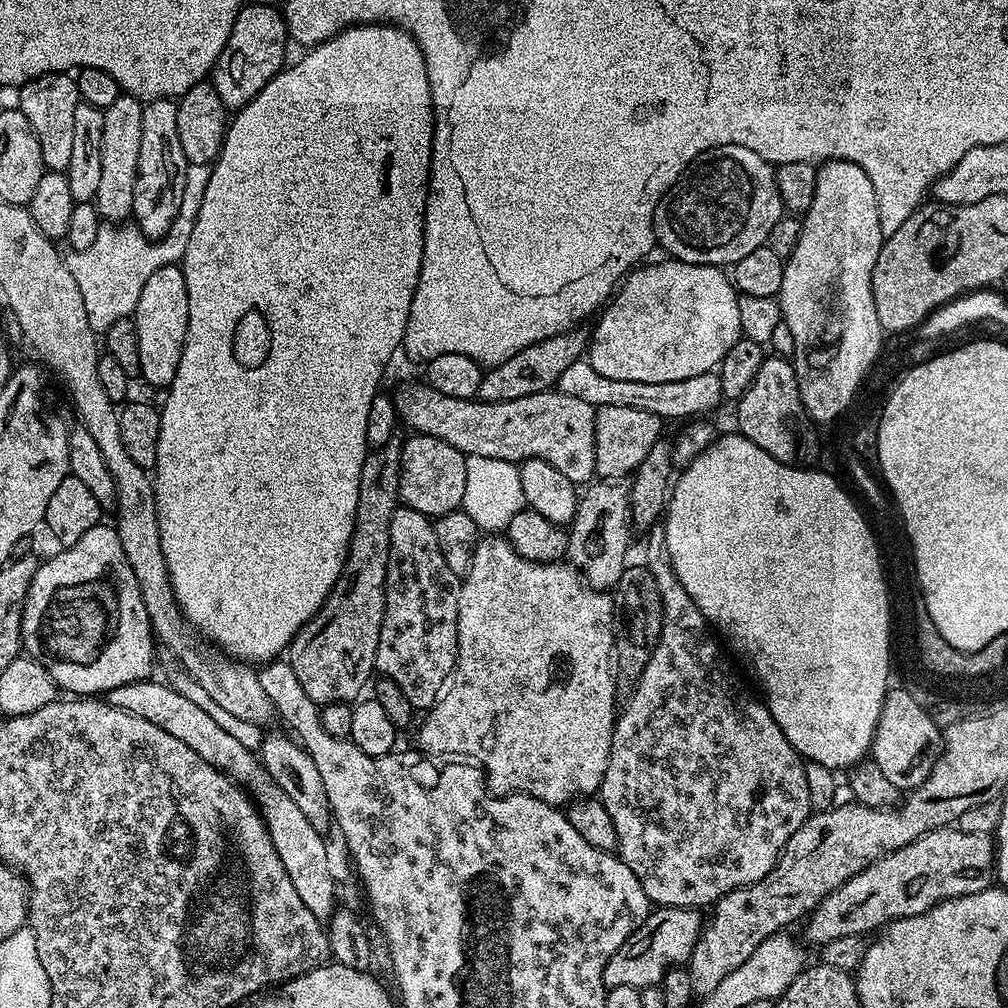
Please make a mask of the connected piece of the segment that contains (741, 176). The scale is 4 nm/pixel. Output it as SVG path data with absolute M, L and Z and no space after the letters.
M723 144L707 148L688 163L684 173L664 192L652 219L652 230L657 245L665 248L669 257L691 264L735 266L750 250L761 247L774 229L774 224L785 215L786 209L778 194L774 168L754 150L737 144Z

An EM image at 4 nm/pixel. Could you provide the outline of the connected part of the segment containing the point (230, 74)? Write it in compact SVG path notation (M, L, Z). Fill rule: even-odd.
M245 3L234 18L230 38L216 60L216 67L210 73L210 83L222 98L225 109L239 110L250 103L262 89L285 67L284 51L290 45L288 25L284 22L283 11L268 4Z

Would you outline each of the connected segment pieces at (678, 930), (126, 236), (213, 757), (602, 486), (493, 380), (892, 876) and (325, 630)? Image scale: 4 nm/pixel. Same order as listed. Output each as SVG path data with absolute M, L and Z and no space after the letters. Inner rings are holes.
M661 907L653 911L643 924L622 942L622 946L606 962L604 967L605 989L618 986L634 986L646 989L659 985L670 968L687 965L692 951L700 941L702 931L701 913L694 908Z
M179 209L167 236L154 241L142 238L139 228L132 222L117 228L102 226L98 230L98 236L94 238L94 242L87 250L72 252L67 257L68 269L70 274L74 274L74 282L78 282L78 294L82 294L82 306L86 306L86 318L90 322L93 332L103 334L110 326L114 326L114 322L131 317L138 306L142 286L146 286L146 278L150 278L150 274L154 274L154 270L158 270L162 266L180 264L183 261L186 242L190 238L190 230L195 221L196 216L188 216L188 212Z
M149 678L135 680L126 686L118 686L107 693L106 699L109 704L138 714L162 726L182 742L186 742L206 762L210 762L222 772L227 772L252 797L261 816L264 817L264 824L274 842L274 850L278 850L284 869L290 874L294 888L298 890L298 896L302 898L302 902L306 902L308 909L321 922L327 921L334 911L334 903L332 904L334 881L326 862L329 845L324 844L323 838L320 837L323 836L321 829L314 827L306 818L306 814L298 810L294 798L272 776L260 756L253 749L244 746L232 734L228 734L222 726L218 726L218 722L204 709L203 703L196 703L184 697L167 683L155 684L154 681L155 679Z
M596 483L587 489L589 492L585 496L583 493L578 504L578 516L581 521L600 520L600 525L595 528L594 525L588 524L584 529L576 527L571 529L567 559L573 568L582 573L591 588L608 590L611 589L611 584L613 587L623 578L626 569L624 555L628 552L628 539L634 536L633 529L630 527L632 514L629 508L629 489L623 483Z
M577 326L569 331L559 332L557 336L546 338L534 346L526 346L526 350L518 350L514 358L489 367L480 383L479 399L486 404L514 402L514 398L526 398L555 389L566 368L585 355L590 336L582 329L583 327Z
M960 826L931 830L909 845L902 846L874 861L872 865L866 866L860 873L854 874L825 896L809 917L808 936L816 946L823 946L834 942L834 938L860 936L871 928L879 929L889 920L901 920L904 916L921 916L936 904L941 904L943 900L980 892L986 887L987 880L984 879L993 871L995 859L996 845L991 835L970 833Z
M393 434L381 448L369 451L368 457L364 459L360 475L356 529L352 532L352 542L348 545L348 558L343 573L323 607L301 628L299 636L292 641L286 652L298 682L302 684L306 694L319 706L355 701L361 695L359 692L367 686L368 679L374 676L376 651L384 621L384 579L388 573L388 531L392 515L396 513L398 507L400 455L403 449L404 440L399 435Z

